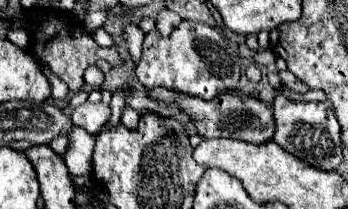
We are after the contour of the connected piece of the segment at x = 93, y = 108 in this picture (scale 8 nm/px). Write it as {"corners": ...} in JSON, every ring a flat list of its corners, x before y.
{"corners":[[85,102,77,108,73,108,73,114,71,114,71,120,85,128,89,134,95,134,103,124,105,120,109,118,109,106,103,104,103,102]]}

